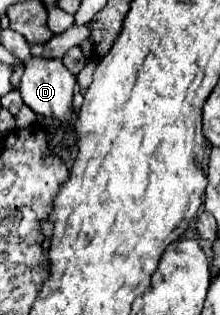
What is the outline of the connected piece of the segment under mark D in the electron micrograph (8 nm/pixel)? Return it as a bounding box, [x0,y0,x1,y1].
[19,58,75,126]

